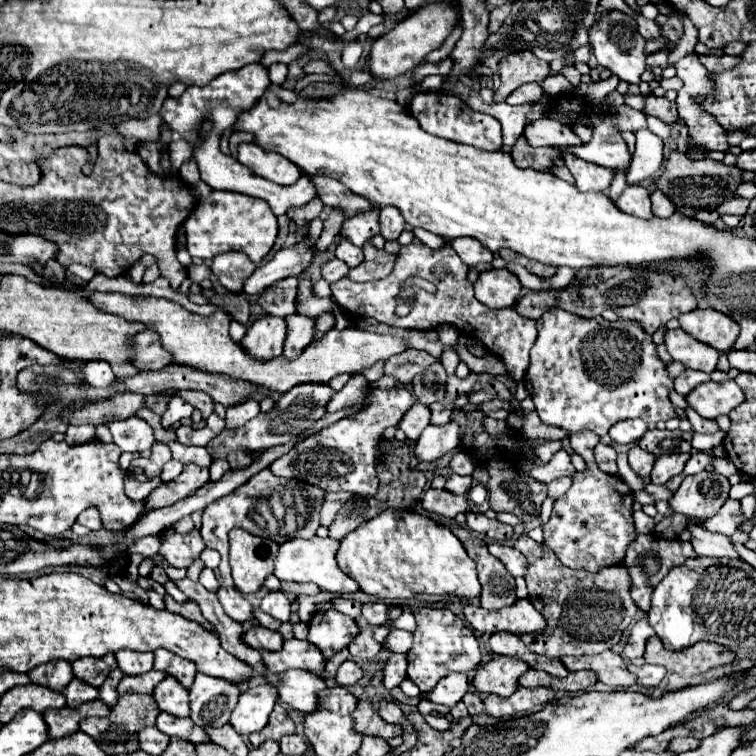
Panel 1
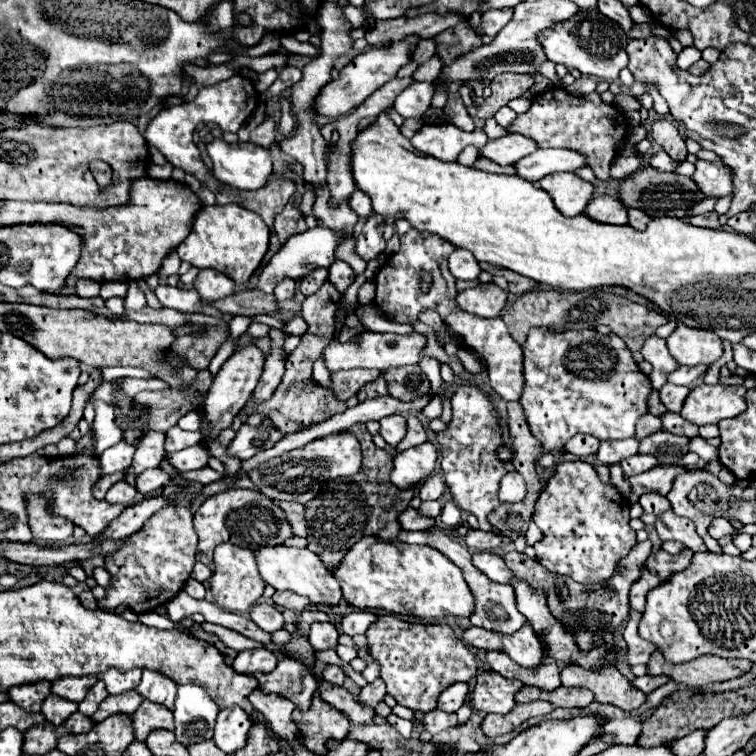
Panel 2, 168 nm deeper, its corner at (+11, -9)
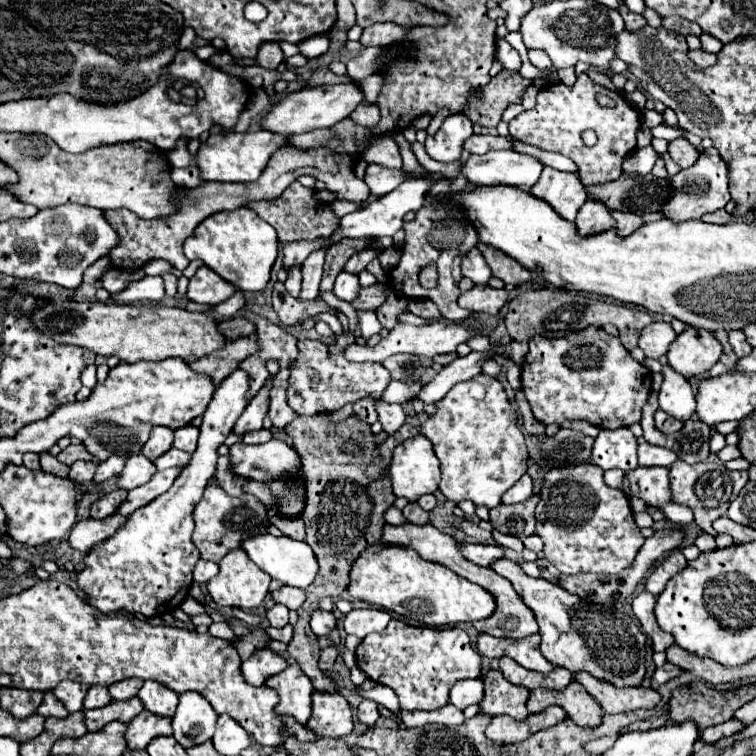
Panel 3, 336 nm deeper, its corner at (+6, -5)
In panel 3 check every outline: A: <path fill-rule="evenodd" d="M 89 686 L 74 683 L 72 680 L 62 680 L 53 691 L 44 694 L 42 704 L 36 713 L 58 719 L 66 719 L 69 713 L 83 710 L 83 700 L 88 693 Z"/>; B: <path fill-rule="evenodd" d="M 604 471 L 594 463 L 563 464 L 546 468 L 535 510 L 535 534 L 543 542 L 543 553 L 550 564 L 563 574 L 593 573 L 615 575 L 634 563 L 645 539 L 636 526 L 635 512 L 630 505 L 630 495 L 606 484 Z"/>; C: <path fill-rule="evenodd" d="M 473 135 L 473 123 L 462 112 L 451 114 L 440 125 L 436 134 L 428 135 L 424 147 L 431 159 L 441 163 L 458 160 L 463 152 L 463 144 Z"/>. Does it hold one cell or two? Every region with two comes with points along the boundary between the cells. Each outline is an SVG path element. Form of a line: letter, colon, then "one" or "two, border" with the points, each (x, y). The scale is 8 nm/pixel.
A: two, border (53, 691), (52, 693), (55, 697), (69, 712)
B: one
C: one

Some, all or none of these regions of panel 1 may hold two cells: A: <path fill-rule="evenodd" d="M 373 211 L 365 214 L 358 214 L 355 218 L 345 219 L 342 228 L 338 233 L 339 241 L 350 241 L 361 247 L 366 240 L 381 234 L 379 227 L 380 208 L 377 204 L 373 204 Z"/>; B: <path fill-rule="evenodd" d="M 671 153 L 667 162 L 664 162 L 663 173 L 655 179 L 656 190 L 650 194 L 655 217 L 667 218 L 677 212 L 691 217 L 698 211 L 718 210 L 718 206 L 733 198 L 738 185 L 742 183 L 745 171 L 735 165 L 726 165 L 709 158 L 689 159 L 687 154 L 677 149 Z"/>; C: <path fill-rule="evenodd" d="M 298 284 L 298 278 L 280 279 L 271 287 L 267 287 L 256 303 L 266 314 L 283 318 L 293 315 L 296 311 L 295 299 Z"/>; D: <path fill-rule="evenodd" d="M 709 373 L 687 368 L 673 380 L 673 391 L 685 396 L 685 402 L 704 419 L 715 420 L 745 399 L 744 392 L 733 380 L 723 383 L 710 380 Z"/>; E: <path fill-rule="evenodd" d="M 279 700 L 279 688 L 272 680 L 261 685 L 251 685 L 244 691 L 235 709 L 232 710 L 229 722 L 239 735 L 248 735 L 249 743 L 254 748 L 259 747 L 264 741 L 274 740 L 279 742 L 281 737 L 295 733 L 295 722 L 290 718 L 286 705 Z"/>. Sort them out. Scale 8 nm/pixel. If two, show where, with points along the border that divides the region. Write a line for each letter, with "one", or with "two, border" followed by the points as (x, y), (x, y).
A: one
B: two, border (656, 187), (669, 198), (677, 211)
C: one
D: two, border (710, 381), (698, 384), (685, 396)
E: two, border (277, 700), (264, 726), (248, 735)

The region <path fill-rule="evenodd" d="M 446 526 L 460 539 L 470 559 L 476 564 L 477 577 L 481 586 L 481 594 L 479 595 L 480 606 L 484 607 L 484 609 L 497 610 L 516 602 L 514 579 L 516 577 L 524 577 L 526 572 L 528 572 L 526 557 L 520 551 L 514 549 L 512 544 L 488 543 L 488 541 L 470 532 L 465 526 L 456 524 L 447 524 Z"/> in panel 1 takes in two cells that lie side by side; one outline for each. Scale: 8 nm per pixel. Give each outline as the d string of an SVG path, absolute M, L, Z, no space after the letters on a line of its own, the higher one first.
M447 524L448 529L460 539L472 562L477 567L477 577L481 586L480 606L497 610L517 601L515 577L506 566L488 551L488 541L479 538L465 526Z
M491 542L487 544L487 547L488 551L506 566L509 574L512 574L513 577L524 577L526 572L528 572L526 557L524 557L520 551L514 549L512 544Z

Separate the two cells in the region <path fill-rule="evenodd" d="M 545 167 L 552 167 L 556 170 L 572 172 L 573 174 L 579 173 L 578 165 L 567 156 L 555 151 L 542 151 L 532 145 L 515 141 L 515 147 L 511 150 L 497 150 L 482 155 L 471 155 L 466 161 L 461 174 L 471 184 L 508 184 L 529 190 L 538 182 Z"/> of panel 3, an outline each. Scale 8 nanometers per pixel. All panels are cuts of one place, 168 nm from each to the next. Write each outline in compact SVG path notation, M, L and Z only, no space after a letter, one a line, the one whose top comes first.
M515 141L513 150L515 150L515 152L521 152L522 154L534 156L534 158L540 160L540 162L544 164L544 167L552 167L556 170L572 172L573 174L579 173L578 165L561 153L555 151L542 151L539 148L519 141Z
M515 150L490 151L471 155L461 174L471 184L508 184L529 190L540 179L544 164Z

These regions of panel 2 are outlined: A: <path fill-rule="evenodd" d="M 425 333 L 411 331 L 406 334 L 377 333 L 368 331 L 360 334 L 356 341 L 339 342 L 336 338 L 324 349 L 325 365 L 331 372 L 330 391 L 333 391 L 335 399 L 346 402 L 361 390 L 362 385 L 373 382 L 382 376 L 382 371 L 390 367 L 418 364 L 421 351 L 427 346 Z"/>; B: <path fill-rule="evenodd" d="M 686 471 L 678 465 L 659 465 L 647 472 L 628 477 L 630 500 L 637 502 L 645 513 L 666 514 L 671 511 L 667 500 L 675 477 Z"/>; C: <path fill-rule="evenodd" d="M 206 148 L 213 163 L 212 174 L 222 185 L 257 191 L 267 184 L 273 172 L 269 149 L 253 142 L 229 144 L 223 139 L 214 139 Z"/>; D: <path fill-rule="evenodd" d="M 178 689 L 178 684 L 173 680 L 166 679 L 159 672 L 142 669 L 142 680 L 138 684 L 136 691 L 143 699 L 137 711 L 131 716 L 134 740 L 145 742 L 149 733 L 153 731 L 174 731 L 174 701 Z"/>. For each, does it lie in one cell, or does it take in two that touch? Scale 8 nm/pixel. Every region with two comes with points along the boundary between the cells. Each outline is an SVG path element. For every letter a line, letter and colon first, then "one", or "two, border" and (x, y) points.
A: two, border (381, 371), (376, 368), (350, 367), (331, 372)
B: two, border (666, 497), (656, 491), (650, 491), (645, 492), (637, 501)
C: one
D: two, border (143, 699), (160, 703), (172, 710)

